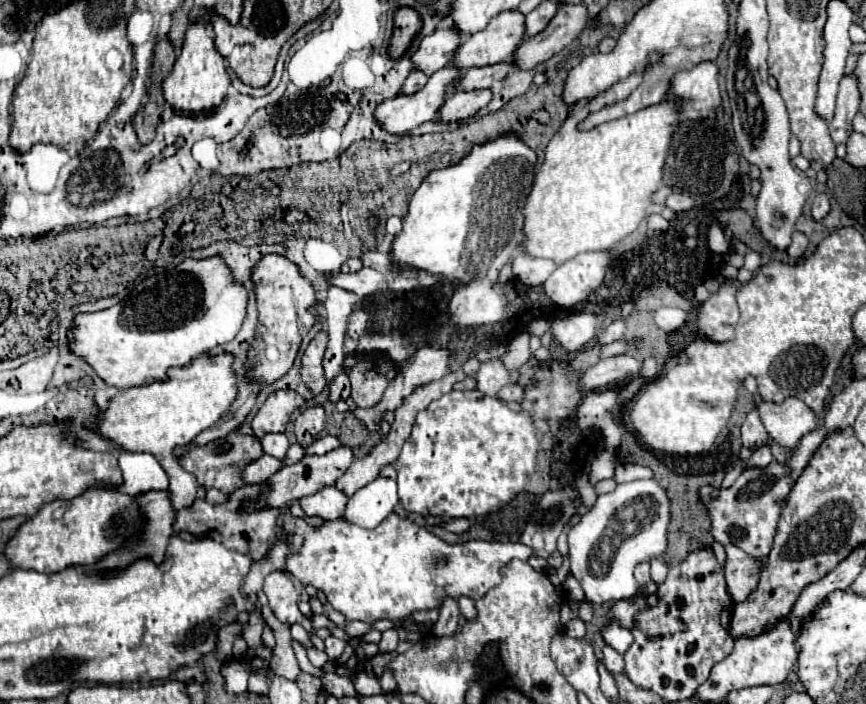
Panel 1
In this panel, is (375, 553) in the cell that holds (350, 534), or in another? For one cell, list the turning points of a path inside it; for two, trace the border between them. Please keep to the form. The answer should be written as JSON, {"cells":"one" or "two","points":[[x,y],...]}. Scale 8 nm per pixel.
{"cells":"one","points":[[363,545]]}

